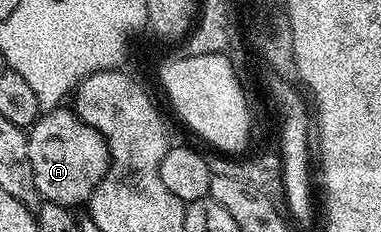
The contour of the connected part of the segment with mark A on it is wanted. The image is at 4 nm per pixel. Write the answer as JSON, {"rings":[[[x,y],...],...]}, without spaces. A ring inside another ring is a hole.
{"rings":[[[66,106],[42,112],[30,125],[26,141],[39,197],[71,210],[77,209],[77,204],[85,205],[89,201],[110,165],[110,151],[105,138]]]}

